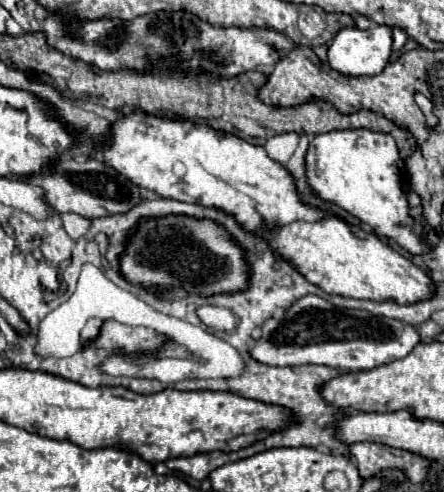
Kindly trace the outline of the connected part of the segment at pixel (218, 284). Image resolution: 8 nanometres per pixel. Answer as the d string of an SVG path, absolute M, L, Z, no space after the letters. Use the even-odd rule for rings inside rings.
M165 215L141 217L135 223L119 255L119 273L127 283L151 289L159 297L167 293L175 293L175 297L181 297L181 293L213 297L247 289L251 267L245 259L245 249L219 223L211 219Z

